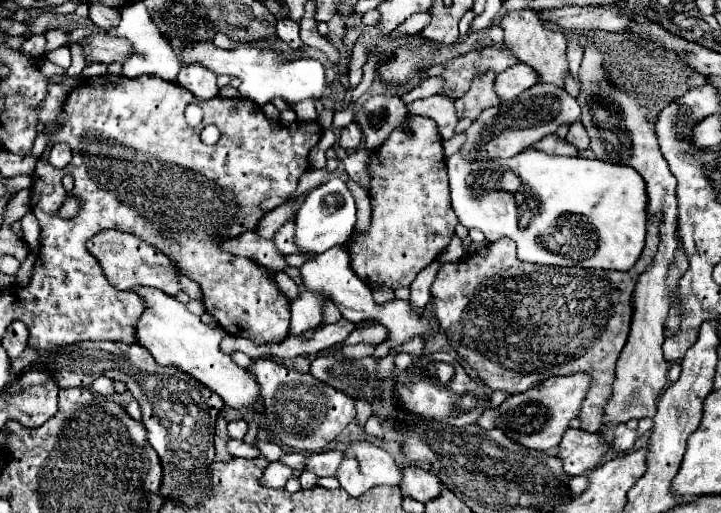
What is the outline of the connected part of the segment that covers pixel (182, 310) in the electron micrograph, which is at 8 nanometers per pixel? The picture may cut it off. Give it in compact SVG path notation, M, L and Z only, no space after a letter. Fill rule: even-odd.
M131 288L131 292L139 294L139 298L145 302L145 312L135 324L135 338L143 348L151 352L157 364L181 368L211 388L215 394L219 394L227 406L253 410L253 404L261 400L259 386L247 370L239 368L231 356L219 350L221 338L227 336L223 328L211 328L203 324L199 316L187 312L185 304L177 302L165 292L159 292L157 288Z

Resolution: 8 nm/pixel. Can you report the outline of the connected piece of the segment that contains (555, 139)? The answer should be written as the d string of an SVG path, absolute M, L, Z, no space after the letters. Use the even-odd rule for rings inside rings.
M557 134L545 136L543 140L539 140L539 144L531 146L533 150L543 150L547 154L559 154L559 156L579 156L579 150L573 148L571 144L567 144L567 140L559 138Z

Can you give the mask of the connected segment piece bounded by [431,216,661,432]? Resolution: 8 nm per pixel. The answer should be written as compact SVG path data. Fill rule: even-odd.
M651 216L647 228L647 246L639 262L627 270L585 270L585 268L561 268L521 262L515 254L515 242L501 238L491 242L487 254L467 254L455 264L443 264L431 286L433 316L439 320L439 332L443 332L455 352L477 370L483 384L491 390L503 390L507 394L527 392L551 376L565 376L585 372L591 376L589 392L581 404L579 420L585 432L597 432L601 428L603 406L611 394L615 380L615 362L627 342L629 324L633 316L631 292L635 280L645 272L655 248L659 246L661 216Z

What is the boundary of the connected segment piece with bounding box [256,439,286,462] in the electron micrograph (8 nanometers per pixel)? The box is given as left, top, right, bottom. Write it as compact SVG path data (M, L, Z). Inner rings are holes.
M259 439L256 440L256 446L260 450L260 453L269 461L278 461L283 454L286 454L279 445L271 442L263 442Z

